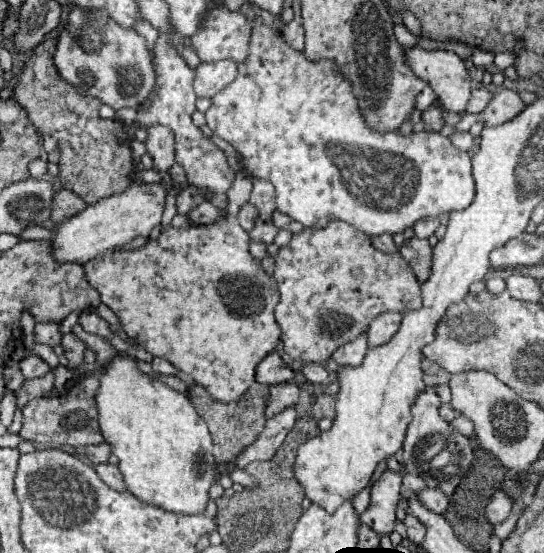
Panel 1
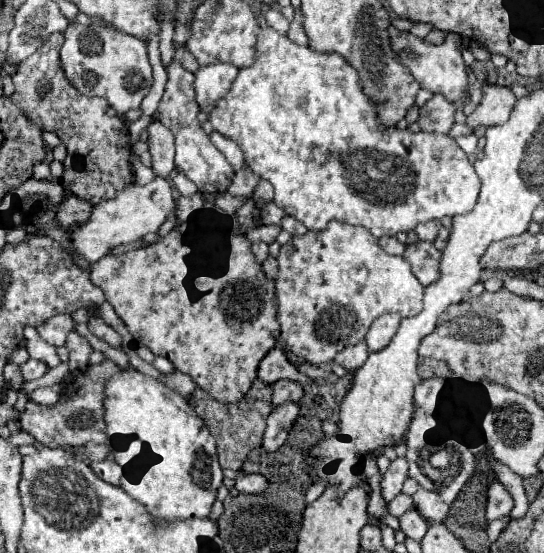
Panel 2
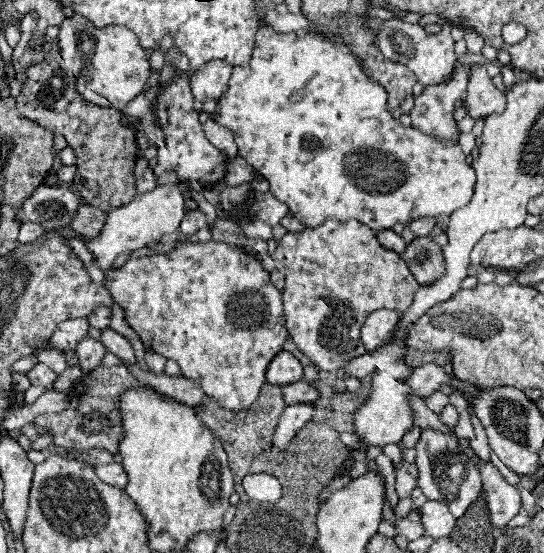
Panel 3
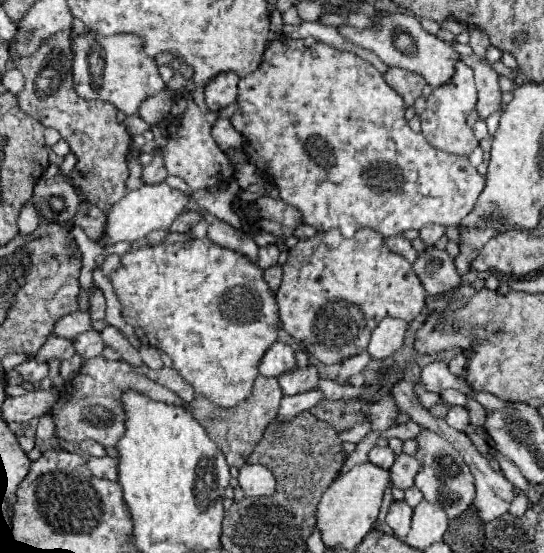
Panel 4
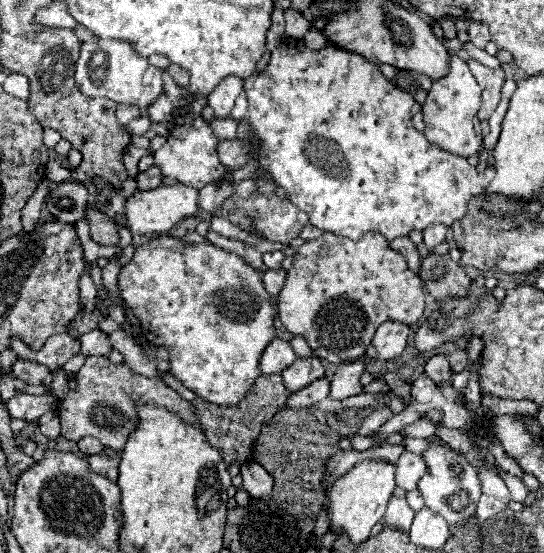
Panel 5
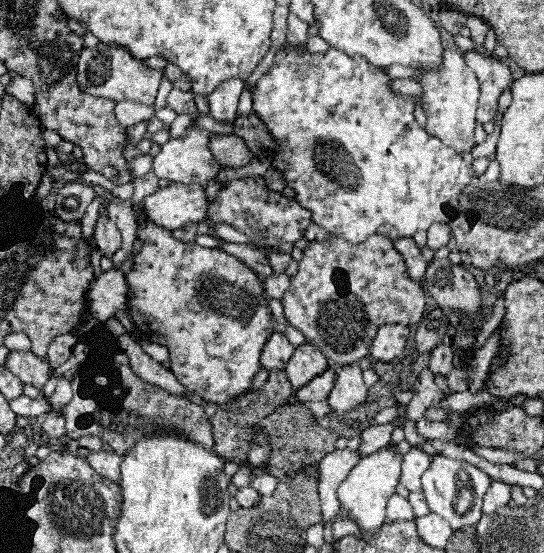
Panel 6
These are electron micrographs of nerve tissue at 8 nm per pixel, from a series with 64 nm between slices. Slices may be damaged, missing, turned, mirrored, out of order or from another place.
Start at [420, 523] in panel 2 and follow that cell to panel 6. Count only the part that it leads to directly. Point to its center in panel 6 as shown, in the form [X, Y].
[398, 510]

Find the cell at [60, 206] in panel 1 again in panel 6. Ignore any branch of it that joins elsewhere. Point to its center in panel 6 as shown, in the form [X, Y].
[107, 236]

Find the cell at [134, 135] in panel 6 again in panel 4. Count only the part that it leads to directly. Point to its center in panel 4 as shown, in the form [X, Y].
[136, 125]

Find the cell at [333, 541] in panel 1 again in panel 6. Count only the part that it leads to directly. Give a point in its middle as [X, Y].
[365, 493]

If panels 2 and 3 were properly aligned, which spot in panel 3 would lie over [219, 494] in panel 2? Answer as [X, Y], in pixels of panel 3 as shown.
[226, 500]

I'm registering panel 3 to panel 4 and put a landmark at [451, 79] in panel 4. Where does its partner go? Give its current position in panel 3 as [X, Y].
[444, 73]

